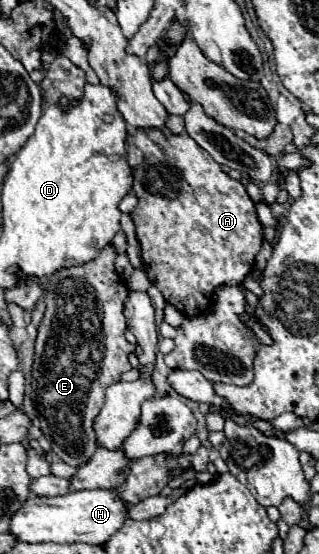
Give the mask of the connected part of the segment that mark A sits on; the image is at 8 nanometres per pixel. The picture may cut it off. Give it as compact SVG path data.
M137 129L135 135L129 135L127 137L127 159L129 159L129 165L133 169L133 191L137 197L139 197L139 205L137 209L133 209L131 217L133 217L133 223L135 223L135 229L137 229L137 241L141 245L141 259L143 259L143 269L145 273L149 275L151 283L163 293L165 301L171 303L173 307L177 307L183 315L187 317L193 317L193 315L201 315L205 311L209 311L213 307L213 291L217 287L223 287L223 285L237 285L237 283L243 283L243 279L247 277L247 273L253 271L253 265L255 265L255 257L261 249L261 243L263 243L263 225L259 223L257 215L255 215L255 203L251 201L251 197L247 195L245 187L231 179L227 173L223 173L221 165L203 149L199 147L189 135L167 135L163 131L157 131L157 129Z

